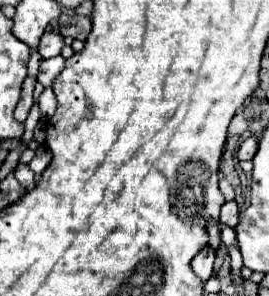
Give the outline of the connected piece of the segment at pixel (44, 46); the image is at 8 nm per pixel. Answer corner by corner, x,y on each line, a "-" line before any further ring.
45,32
41,36
41,42
39,42
37,50
39,50
39,54
43,58
53,58
53,56
57,56
61,52
61,48
63,48
63,38
59,34
55,34
55,32

